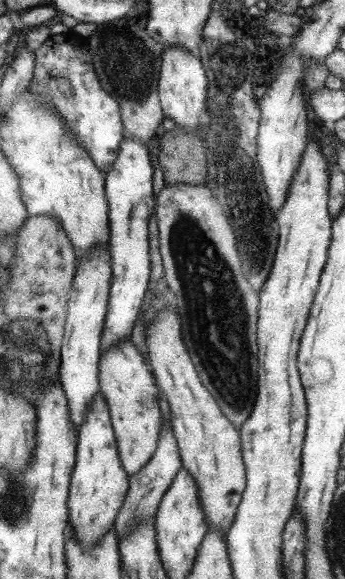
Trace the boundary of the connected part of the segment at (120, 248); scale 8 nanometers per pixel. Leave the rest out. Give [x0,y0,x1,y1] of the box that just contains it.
[100,137,154,353]

